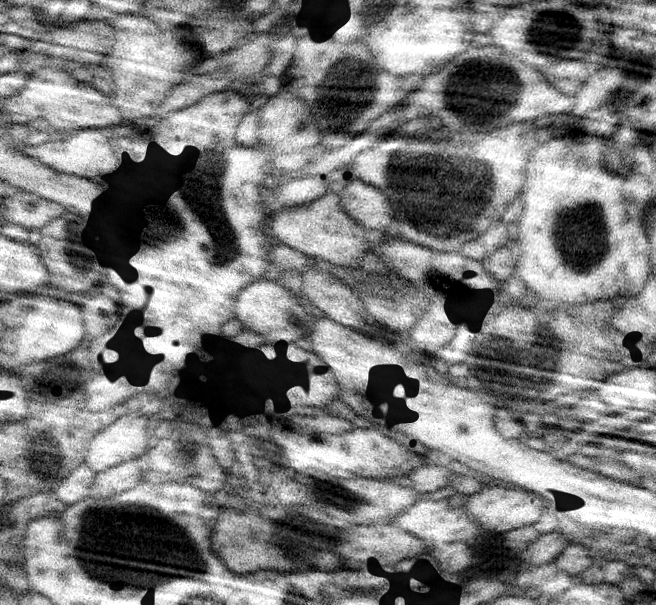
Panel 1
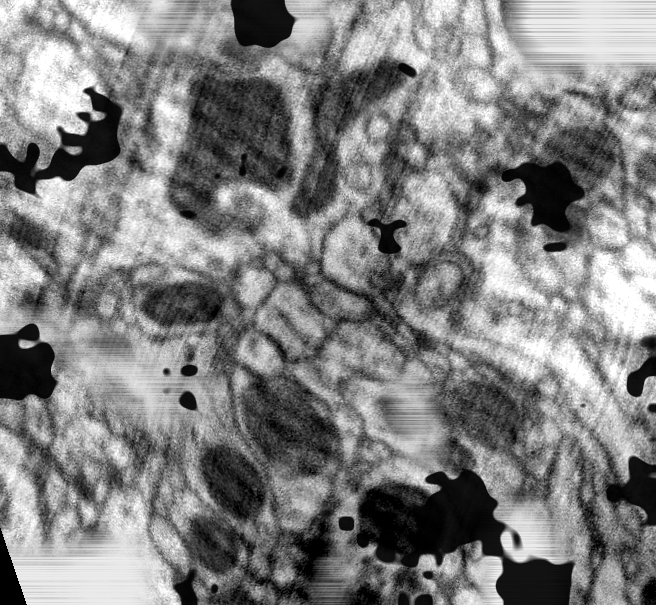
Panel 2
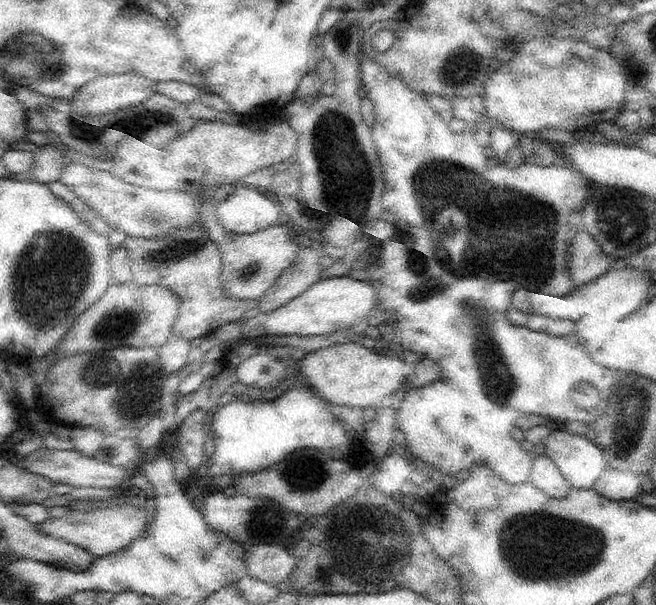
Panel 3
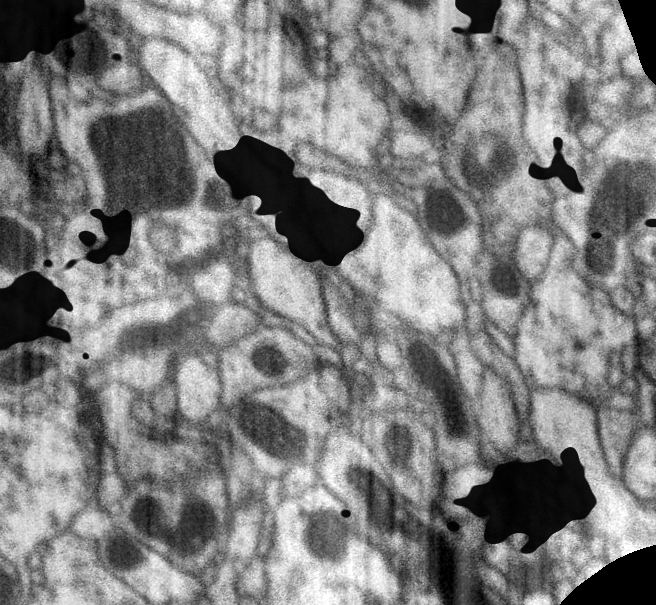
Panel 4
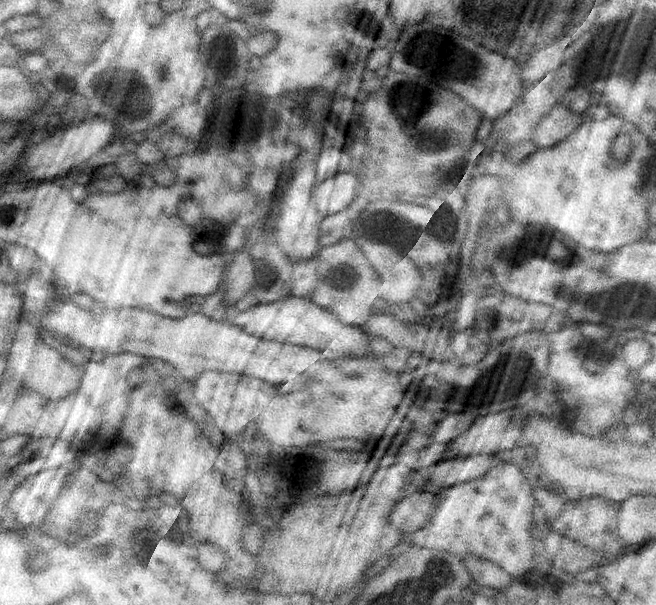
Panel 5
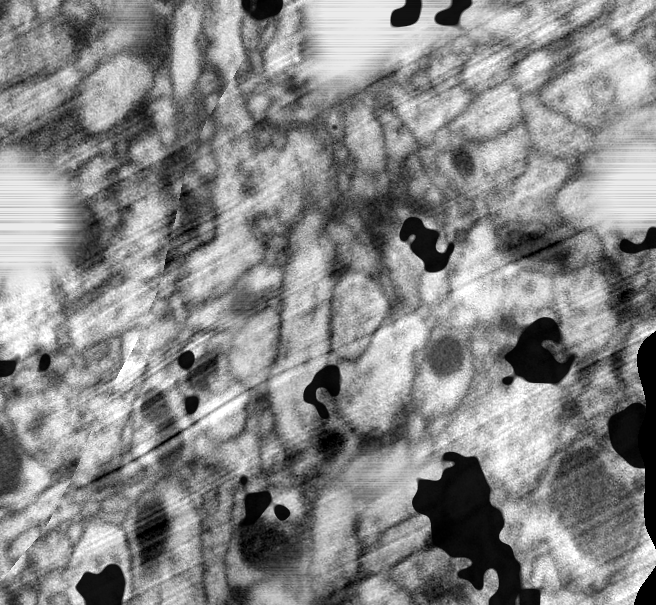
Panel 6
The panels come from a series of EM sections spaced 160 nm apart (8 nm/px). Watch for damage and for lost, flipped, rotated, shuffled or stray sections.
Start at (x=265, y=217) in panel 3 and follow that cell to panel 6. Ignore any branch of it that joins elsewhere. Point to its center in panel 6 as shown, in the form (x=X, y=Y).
(x=128, y=370)

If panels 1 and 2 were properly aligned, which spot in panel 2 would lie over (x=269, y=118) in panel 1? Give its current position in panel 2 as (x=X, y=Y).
(x=165, y=279)

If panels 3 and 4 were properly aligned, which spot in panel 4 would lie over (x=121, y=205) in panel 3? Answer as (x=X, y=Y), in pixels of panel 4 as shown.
(x=251, y=495)

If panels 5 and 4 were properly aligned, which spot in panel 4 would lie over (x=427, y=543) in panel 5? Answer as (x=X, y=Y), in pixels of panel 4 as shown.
(x=571, y=261)

